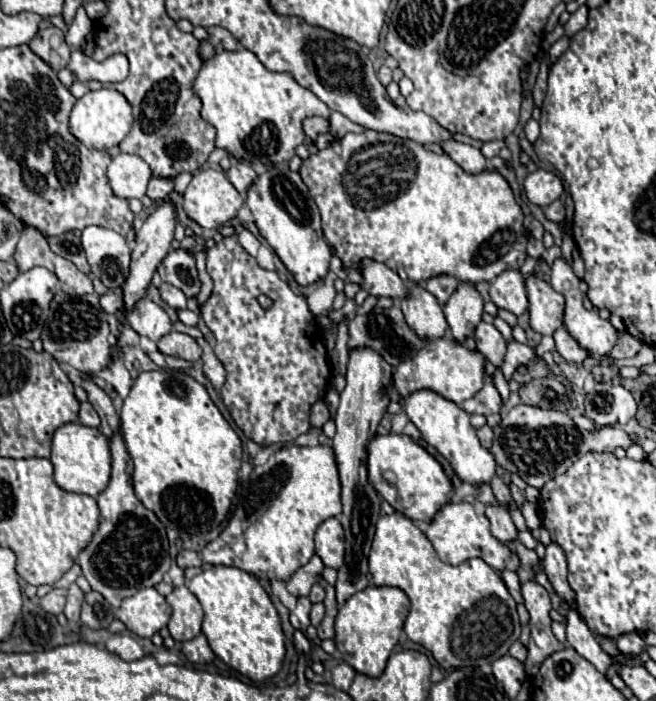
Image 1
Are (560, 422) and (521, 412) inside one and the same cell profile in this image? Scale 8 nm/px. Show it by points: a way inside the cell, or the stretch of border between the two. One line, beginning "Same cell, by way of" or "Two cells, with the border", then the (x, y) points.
Same cell, by way of (538, 417)

